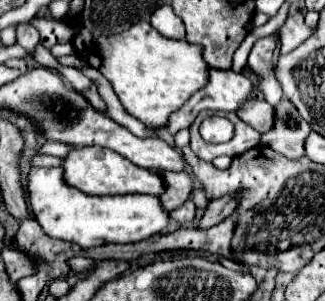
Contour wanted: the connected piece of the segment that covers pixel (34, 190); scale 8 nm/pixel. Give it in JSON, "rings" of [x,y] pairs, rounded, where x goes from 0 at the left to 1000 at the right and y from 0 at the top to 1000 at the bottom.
{"rings":[[[95,555],[83,581],[83,641],[95,701],[114,741],[151,787],[237,807],[249,827],[280,827],[329,807],[422,807],[452,794],[520,741],[520,708],[471,648],[323,648],[286,654],[200,615],[194,561]]]}

